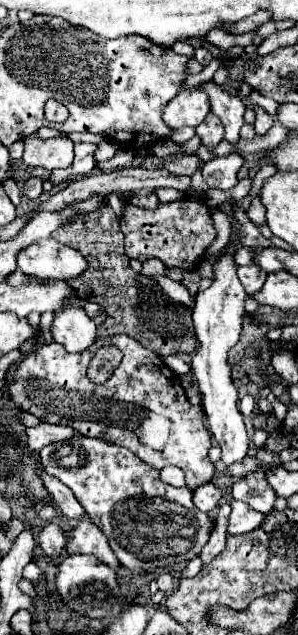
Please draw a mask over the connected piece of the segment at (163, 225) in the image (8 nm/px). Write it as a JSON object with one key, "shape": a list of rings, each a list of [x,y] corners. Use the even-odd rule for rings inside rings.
{"shape":[[[184,196],[182,200],[170,204],[158,204],[156,210],[146,210],[128,202],[124,214],[120,216],[120,230],[124,232],[124,250],[128,258],[140,262],[158,258],[166,268],[186,270],[198,268],[198,262],[204,258],[206,248],[216,238],[210,208],[206,206],[206,202],[194,196]]]}

